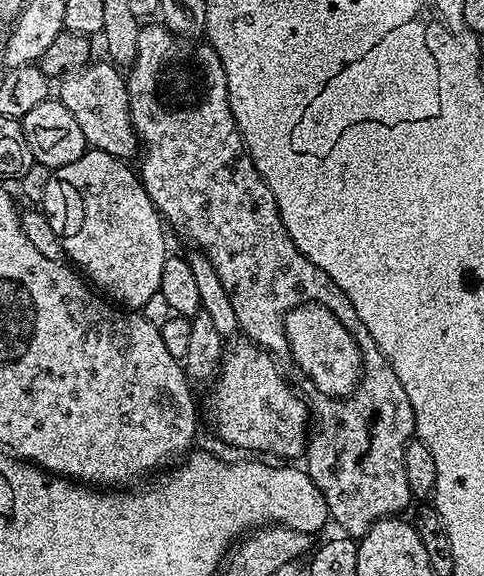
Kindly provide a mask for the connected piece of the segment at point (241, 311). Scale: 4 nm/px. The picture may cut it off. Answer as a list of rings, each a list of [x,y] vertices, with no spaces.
[[[161,22],[151,23],[154,23],[151,27],[142,27],[136,57],[126,75],[130,123],[144,144],[140,155],[140,178],[144,189],[169,230],[191,239],[193,246],[208,257],[212,269],[216,269],[216,277],[220,277],[220,285],[224,285],[224,293],[228,293],[228,301],[232,301],[232,309],[236,309],[241,334],[251,343],[271,353],[278,353],[284,347],[283,319],[294,307],[306,303],[325,306],[355,339],[362,355],[362,378],[358,387],[345,398],[318,397],[312,403],[312,419],[317,427],[319,423],[319,427],[318,432],[316,427],[309,436],[304,470],[312,477],[316,489],[320,489],[330,510],[330,519],[338,522],[347,536],[366,535],[374,523],[401,516],[402,510],[412,503],[408,473],[404,473],[404,449],[416,435],[412,401],[408,401],[408,393],[404,393],[404,385],[400,385],[396,369],[392,369],[376,341],[372,341],[352,301],[348,301],[340,285],[336,285],[324,269],[312,265],[312,261],[300,253],[284,221],[278,216],[276,197],[272,197],[272,189],[268,189],[242,144],[242,134],[230,108],[228,77],[216,49],[212,49],[206,41],[187,45]]]

